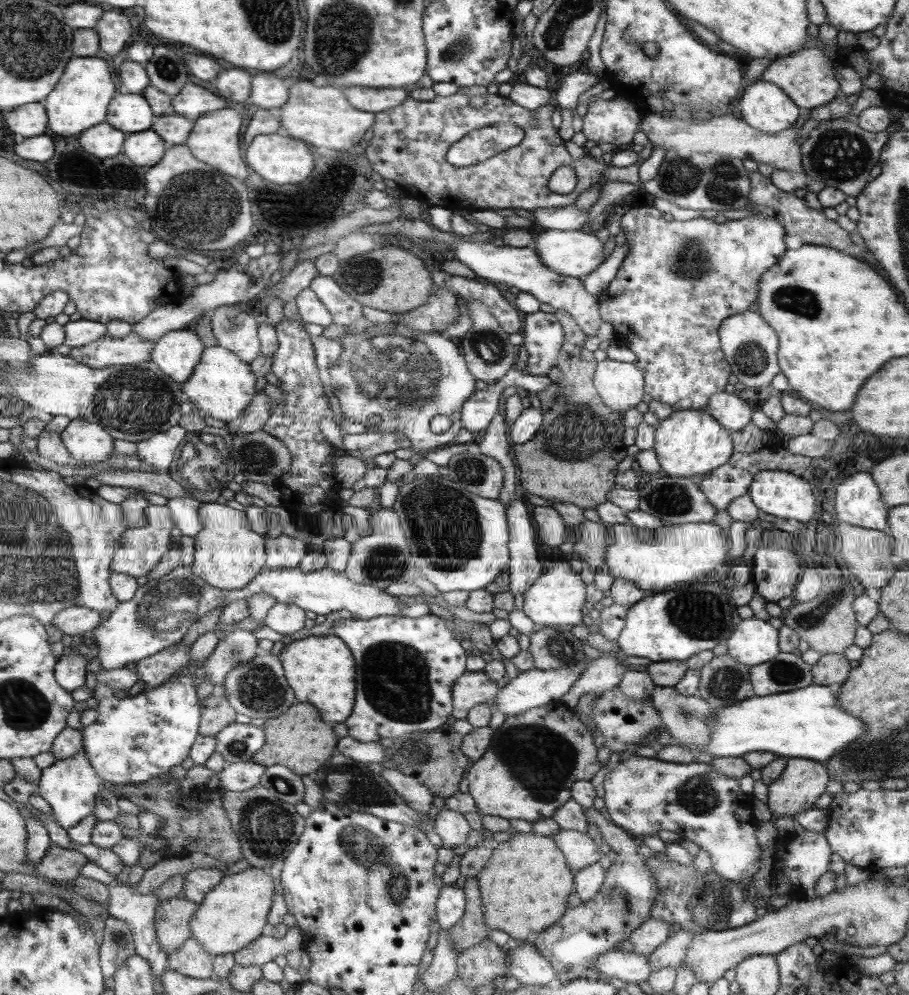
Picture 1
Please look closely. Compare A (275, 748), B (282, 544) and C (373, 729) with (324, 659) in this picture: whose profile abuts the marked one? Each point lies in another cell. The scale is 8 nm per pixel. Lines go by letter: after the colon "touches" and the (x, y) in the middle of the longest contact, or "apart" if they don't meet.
A: touches (313, 706)
B: apart
C: touches (354, 672)

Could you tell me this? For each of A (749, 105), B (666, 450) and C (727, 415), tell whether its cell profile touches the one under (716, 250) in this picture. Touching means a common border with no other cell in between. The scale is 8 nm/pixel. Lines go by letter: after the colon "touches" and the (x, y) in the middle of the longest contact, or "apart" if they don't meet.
A: apart
B: touches (686, 409)
C: touches (709, 398)

